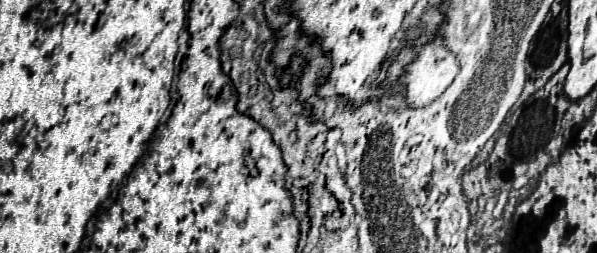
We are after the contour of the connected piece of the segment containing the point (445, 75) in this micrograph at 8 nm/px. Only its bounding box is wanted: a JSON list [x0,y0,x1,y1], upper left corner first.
[404,42,460,106]

